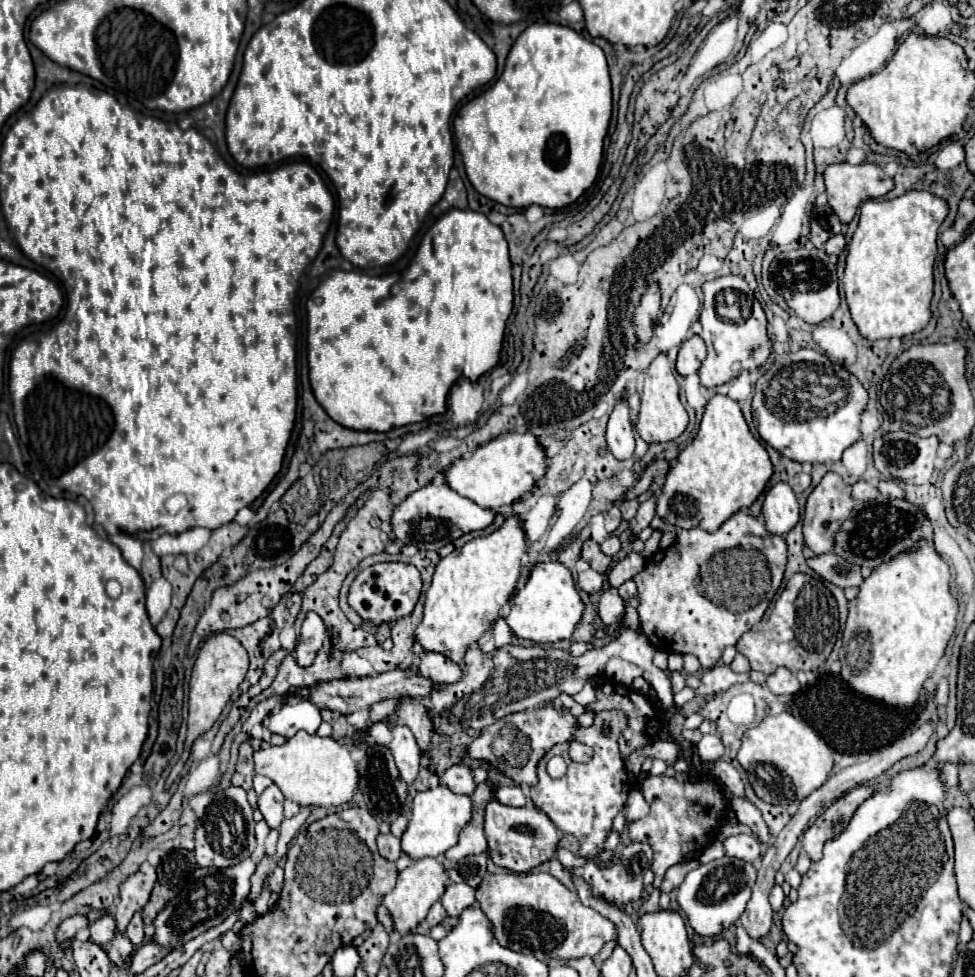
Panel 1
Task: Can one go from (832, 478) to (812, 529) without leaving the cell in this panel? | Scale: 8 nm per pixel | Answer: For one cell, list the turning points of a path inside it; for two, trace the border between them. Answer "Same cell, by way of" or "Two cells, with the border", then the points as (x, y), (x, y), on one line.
Same cell, by way of (827, 504)

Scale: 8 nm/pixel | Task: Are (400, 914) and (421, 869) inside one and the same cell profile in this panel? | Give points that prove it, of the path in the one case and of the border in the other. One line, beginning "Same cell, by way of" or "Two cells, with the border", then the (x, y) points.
Same cell, by way of (414, 892)

